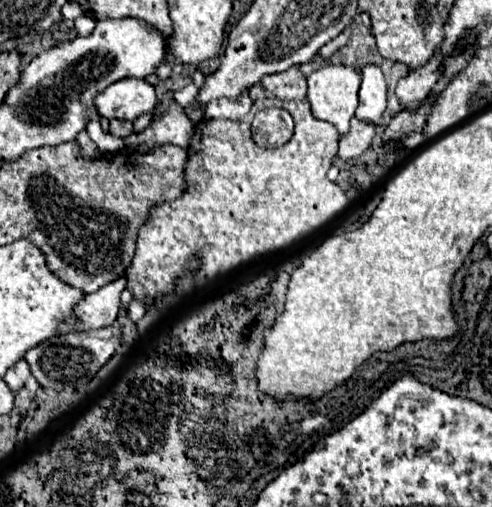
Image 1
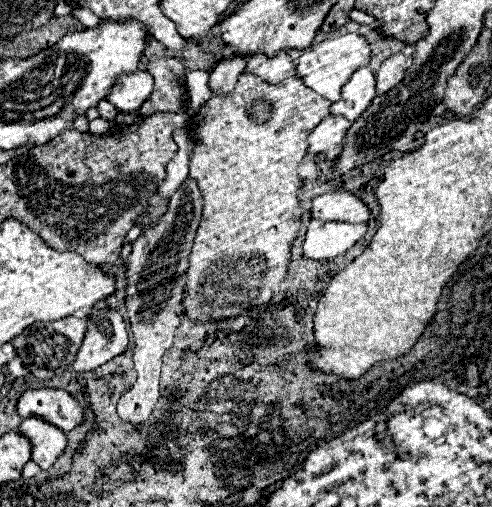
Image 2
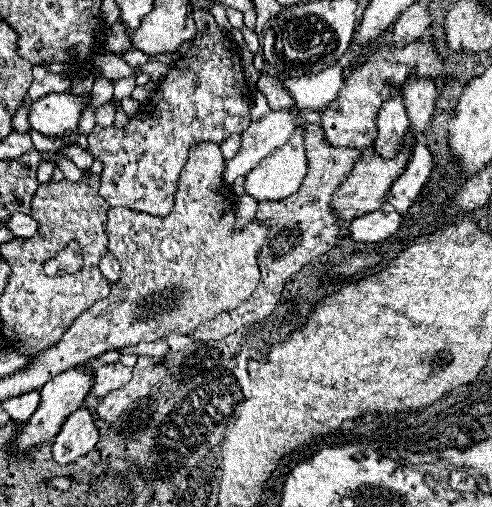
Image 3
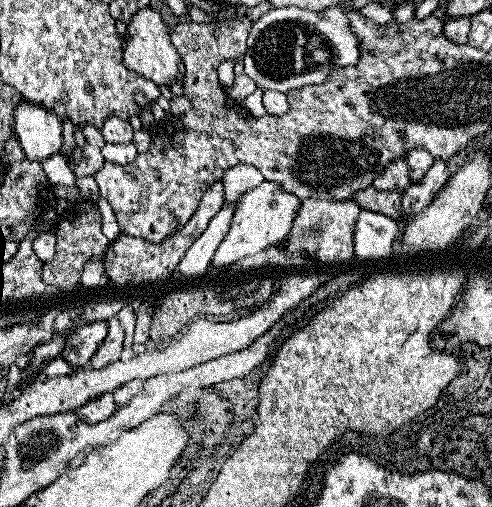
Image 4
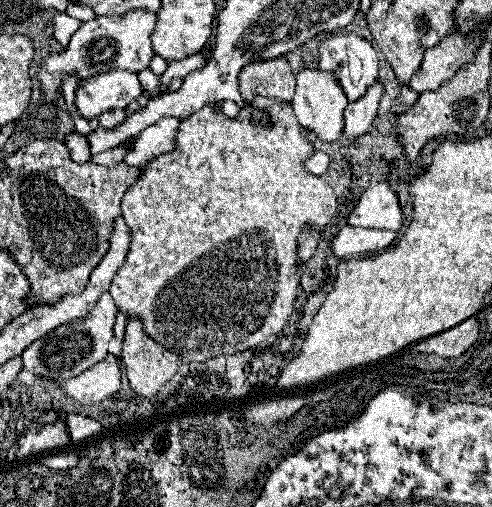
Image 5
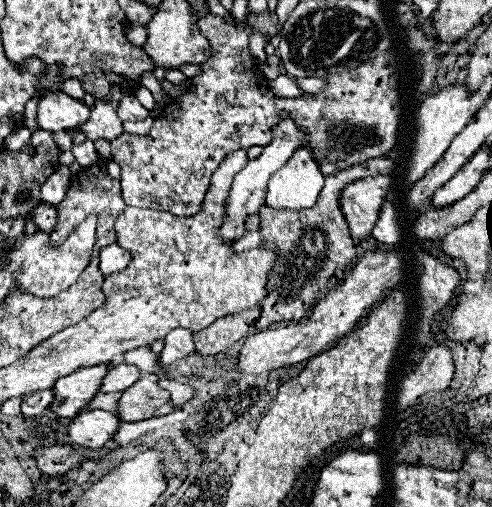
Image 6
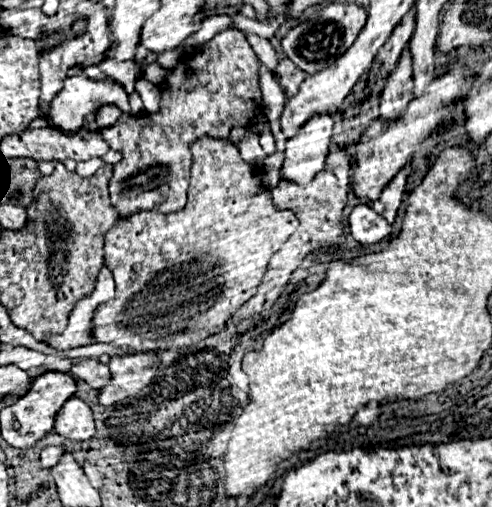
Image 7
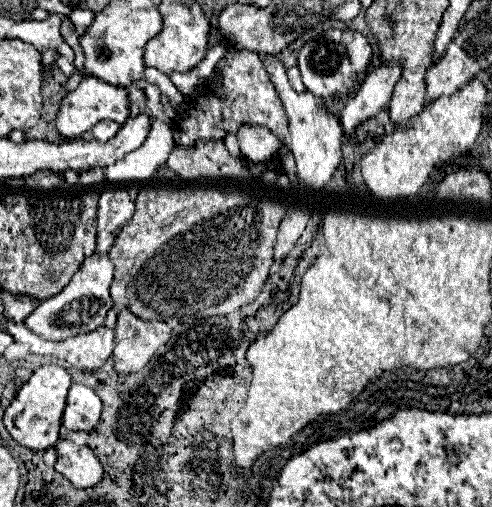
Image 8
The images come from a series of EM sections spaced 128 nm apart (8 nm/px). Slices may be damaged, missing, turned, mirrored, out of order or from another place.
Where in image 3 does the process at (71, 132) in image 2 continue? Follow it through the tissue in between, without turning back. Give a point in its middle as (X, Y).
(38, 311)

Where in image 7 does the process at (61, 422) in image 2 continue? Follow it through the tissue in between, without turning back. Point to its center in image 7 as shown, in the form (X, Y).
(75, 422)

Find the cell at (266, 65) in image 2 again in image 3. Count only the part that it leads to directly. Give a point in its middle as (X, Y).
(205, 95)

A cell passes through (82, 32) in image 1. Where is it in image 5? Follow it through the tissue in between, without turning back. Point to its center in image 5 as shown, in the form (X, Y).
(64, 26)

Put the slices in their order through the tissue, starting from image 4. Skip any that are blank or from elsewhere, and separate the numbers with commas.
4, 6, 3, 7, 8, 5, 1, 2

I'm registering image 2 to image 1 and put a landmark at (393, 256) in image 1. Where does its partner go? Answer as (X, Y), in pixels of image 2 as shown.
(406, 272)

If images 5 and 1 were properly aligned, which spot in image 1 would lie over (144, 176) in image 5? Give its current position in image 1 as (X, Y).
(155, 186)

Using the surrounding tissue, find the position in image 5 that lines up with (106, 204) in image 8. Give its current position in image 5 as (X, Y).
(108, 232)

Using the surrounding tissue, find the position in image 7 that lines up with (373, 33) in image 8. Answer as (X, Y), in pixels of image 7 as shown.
(371, 16)

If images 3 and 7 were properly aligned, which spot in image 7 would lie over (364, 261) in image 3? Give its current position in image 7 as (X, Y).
(363, 262)

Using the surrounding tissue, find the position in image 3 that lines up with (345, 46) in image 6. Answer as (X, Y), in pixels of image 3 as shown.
(312, 47)

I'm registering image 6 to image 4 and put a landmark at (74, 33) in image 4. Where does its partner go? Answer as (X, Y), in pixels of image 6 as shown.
(77, 30)

